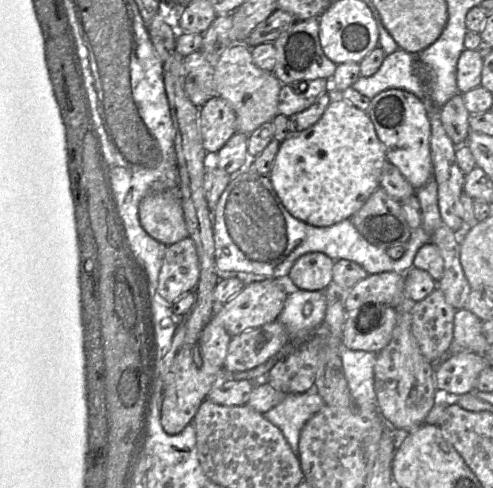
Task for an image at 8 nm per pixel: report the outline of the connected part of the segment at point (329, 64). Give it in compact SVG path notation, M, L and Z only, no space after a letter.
M319 18L297 21L274 41L277 50L277 63L273 73L283 85L318 78L332 79L337 64L325 55L320 43L319 29Z

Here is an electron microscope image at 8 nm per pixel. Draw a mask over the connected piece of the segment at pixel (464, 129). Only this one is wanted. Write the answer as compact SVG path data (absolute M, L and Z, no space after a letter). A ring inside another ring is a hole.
M458 93L440 109L442 125L456 146L466 144L470 133L470 113L465 107L463 94Z

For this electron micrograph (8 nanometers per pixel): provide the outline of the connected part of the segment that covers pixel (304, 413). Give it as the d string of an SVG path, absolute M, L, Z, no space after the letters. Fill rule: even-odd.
M315 390L289 394L263 416L282 432L292 451L298 455L301 430L306 422L324 406L323 399Z

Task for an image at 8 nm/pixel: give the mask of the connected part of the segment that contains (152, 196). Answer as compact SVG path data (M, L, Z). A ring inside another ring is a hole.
M153 190L139 204L139 222L156 241L170 246L189 238L177 190Z

